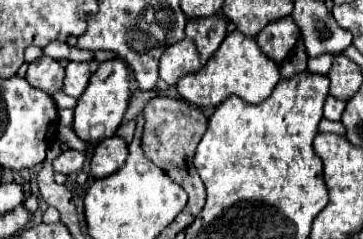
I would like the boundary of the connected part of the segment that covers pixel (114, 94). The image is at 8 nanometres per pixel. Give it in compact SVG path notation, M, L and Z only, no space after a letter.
M112 58L102 64L98 64L98 70L92 74L88 88L78 98L78 104L74 108L74 122L72 128L82 140L90 140L97 143L104 138L114 136L116 128L120 126L124 112L128 108L130 100L130 70L128 64L122 58Z

